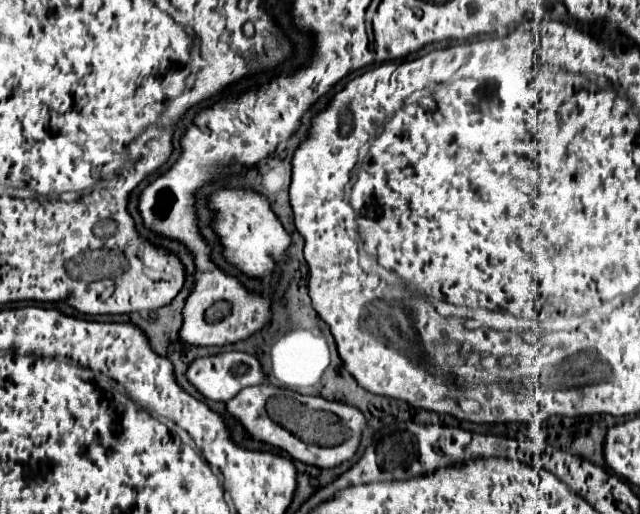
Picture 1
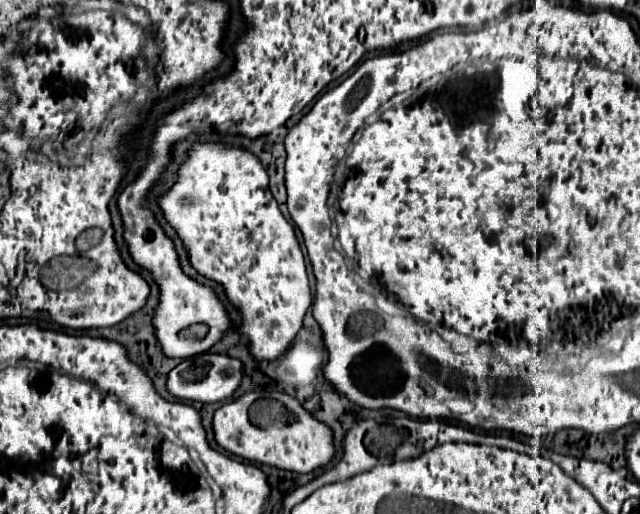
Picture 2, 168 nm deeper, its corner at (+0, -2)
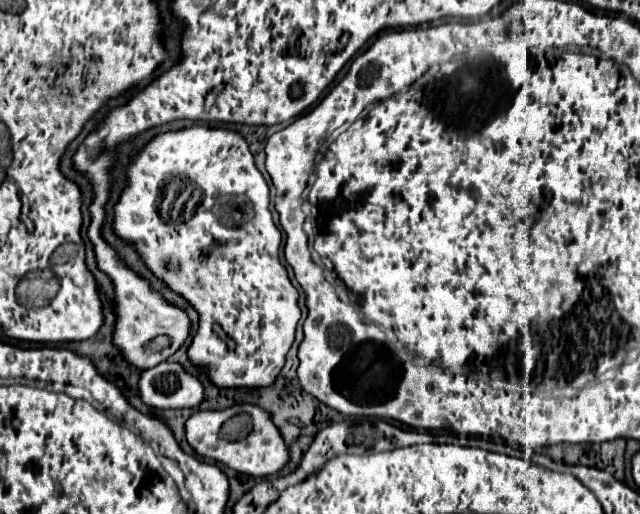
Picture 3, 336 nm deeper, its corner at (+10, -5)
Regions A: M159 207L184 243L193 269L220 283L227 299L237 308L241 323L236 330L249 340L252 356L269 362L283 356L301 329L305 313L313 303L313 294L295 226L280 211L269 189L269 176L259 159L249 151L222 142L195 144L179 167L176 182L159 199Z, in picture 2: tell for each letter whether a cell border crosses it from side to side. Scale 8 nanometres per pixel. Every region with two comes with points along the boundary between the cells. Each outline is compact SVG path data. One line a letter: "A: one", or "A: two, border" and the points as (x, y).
A: one

